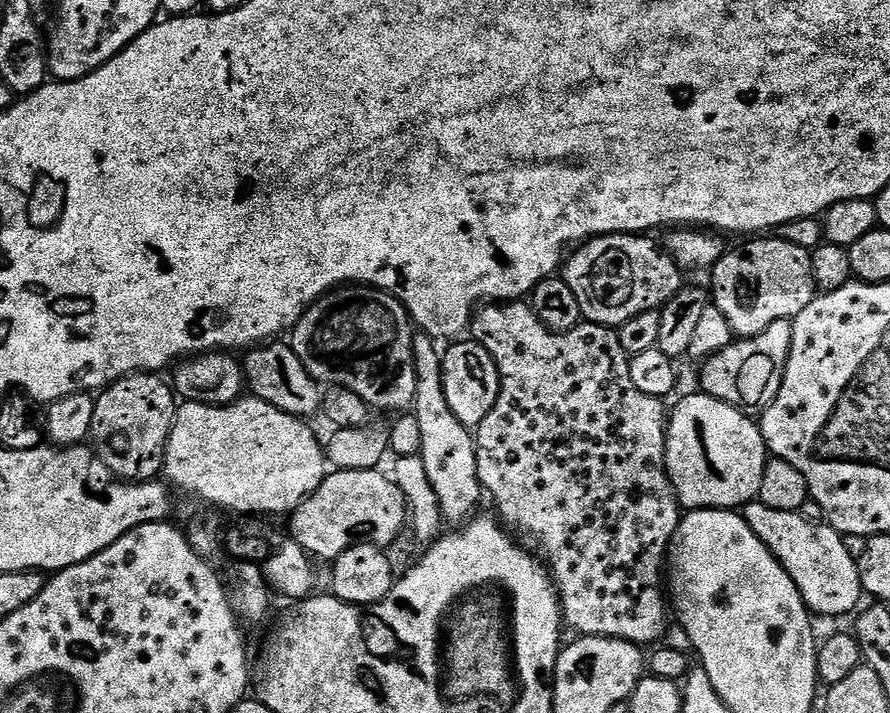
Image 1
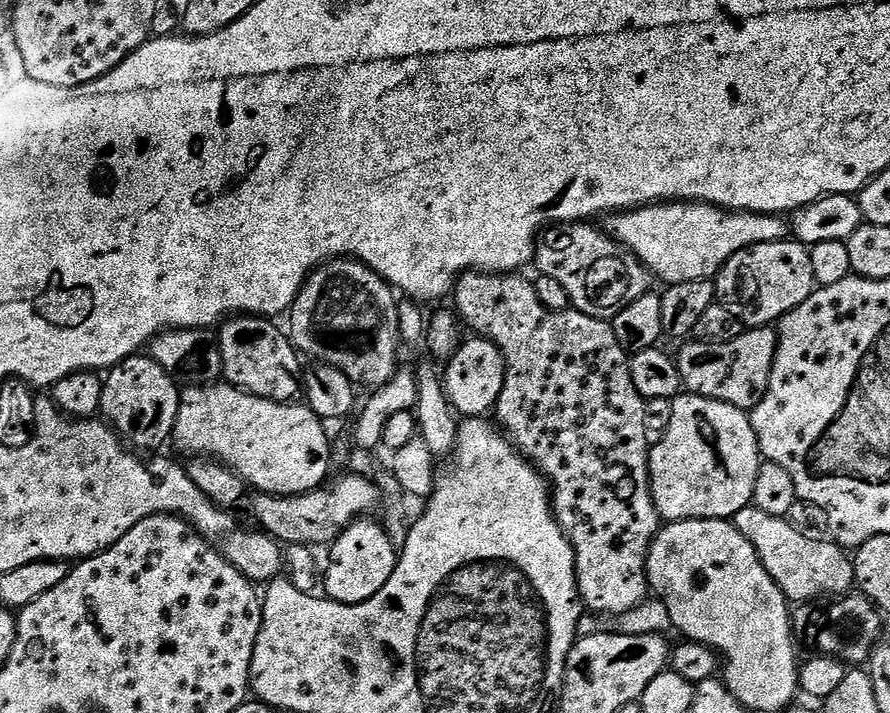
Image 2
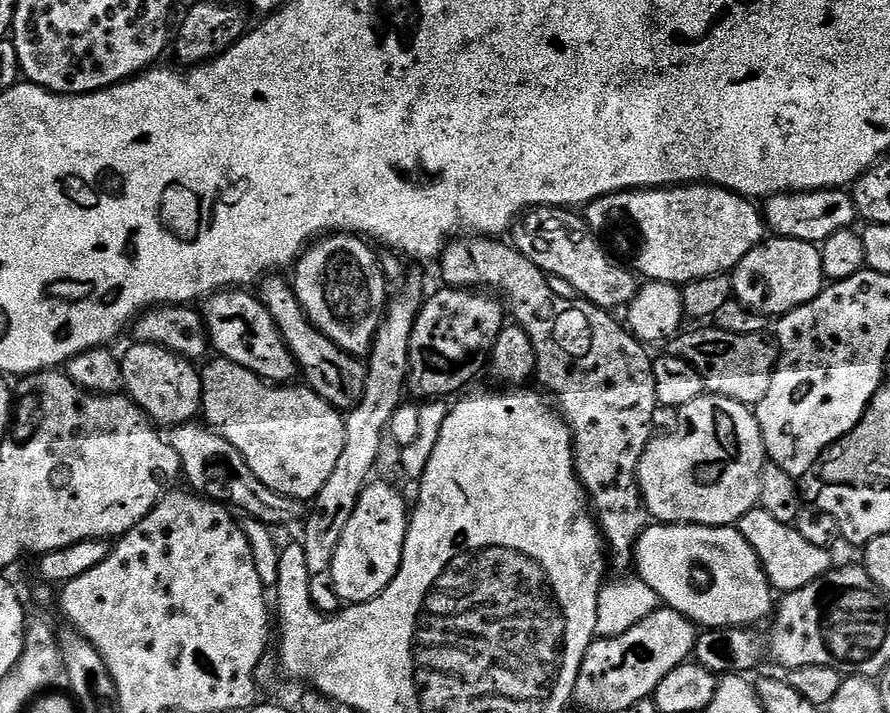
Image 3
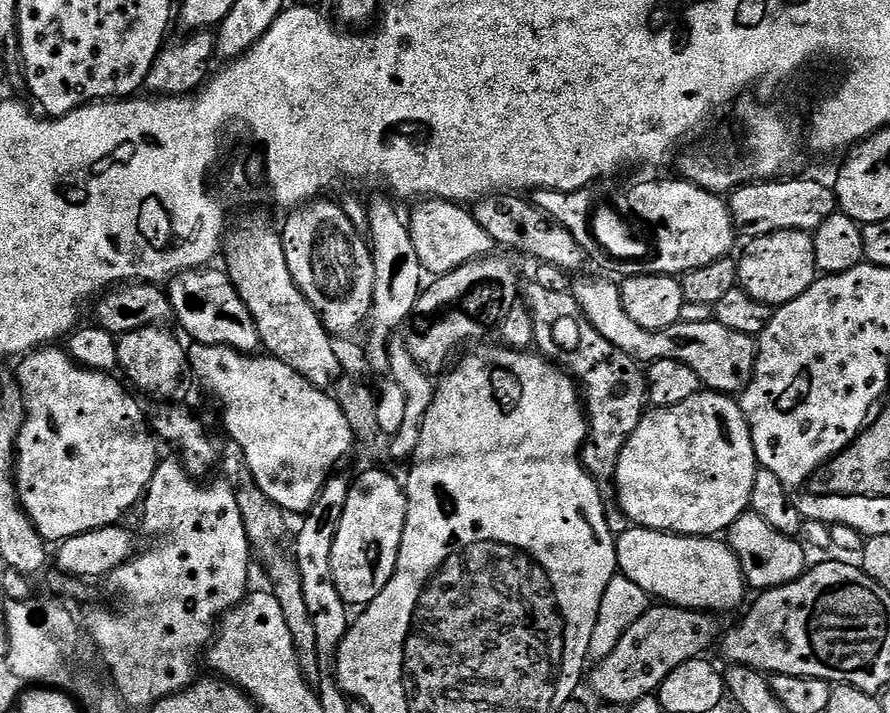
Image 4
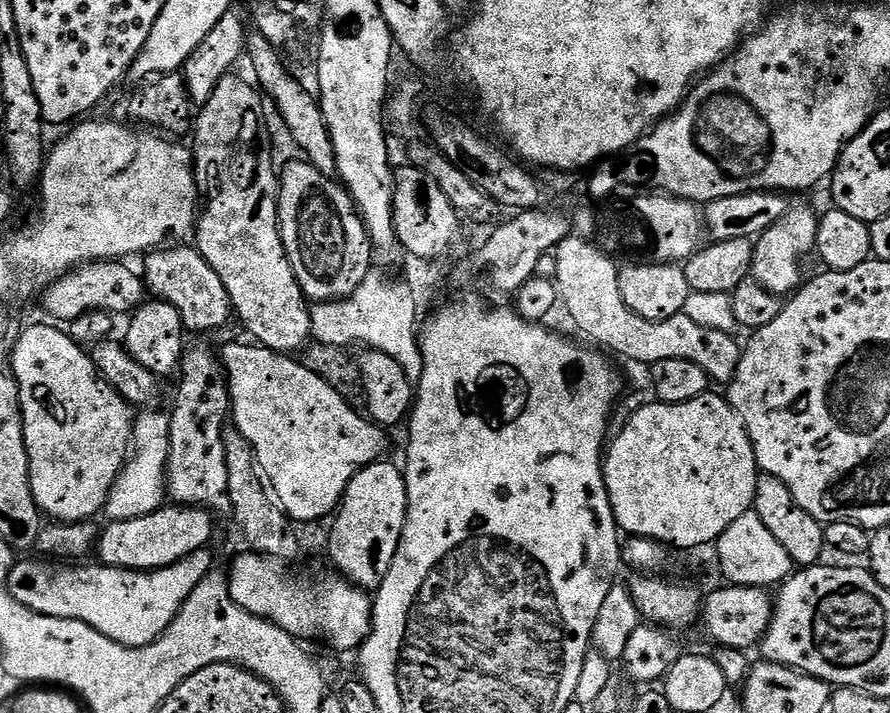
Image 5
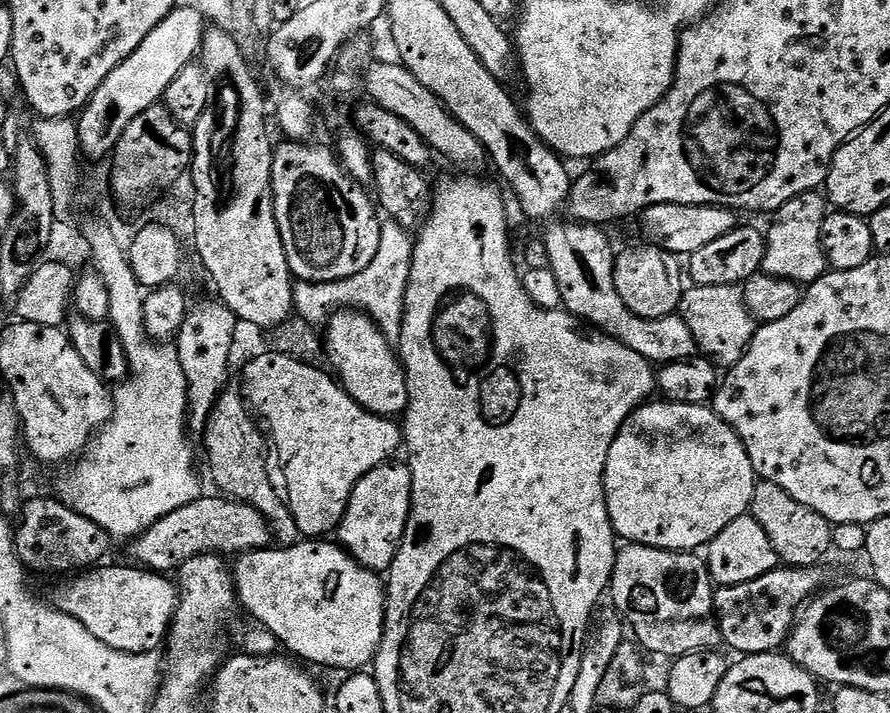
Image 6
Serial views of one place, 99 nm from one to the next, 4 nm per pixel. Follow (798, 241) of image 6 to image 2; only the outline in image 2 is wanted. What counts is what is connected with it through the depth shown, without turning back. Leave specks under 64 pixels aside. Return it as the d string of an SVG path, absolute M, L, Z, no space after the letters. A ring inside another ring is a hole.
M792 238L750 246L734 254L714 283L719 303L725 304L745 326L775 325L790 310L802 306L818 287L809 249Z

